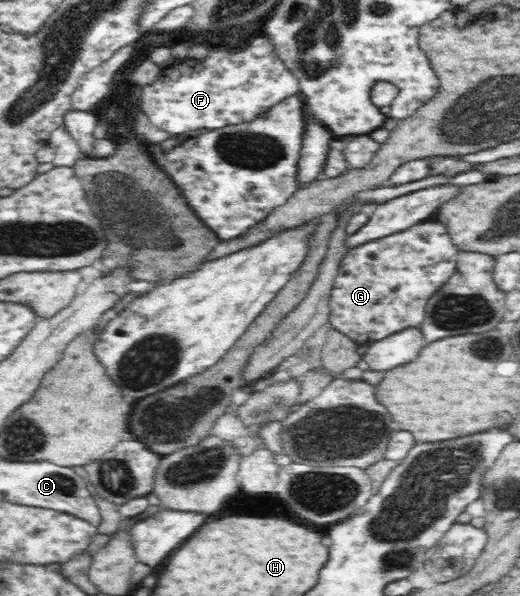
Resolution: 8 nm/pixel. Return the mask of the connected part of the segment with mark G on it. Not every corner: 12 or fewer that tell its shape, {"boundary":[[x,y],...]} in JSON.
{"boundary":[[435,219],[350,250],[327,326],[419,328],[459,252]]}

